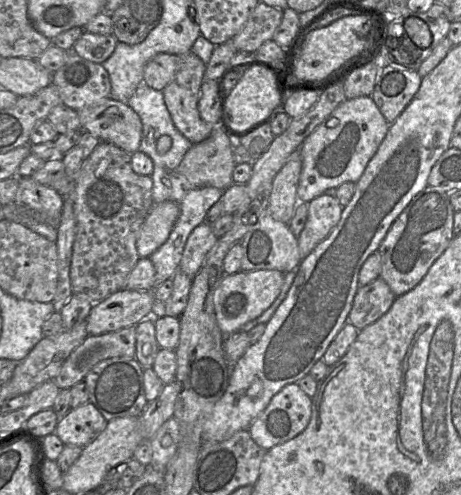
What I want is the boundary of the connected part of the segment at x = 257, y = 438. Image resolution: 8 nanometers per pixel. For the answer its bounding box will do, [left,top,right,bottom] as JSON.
[249,382,312,450]

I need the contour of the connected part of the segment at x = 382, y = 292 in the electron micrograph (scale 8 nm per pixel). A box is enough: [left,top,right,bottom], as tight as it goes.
[348,277,395,331]

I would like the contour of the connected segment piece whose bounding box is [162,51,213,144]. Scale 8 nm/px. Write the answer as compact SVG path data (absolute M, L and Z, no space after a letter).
M192 51L180 57L179 69L173 80L162 90L166 107L175 127L192 143L207 139L213 130L213 124L205 122L198 111L200 88L204 81L205 63Z

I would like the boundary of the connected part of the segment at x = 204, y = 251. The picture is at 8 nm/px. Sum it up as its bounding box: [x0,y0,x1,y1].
[179,222,217,279]

